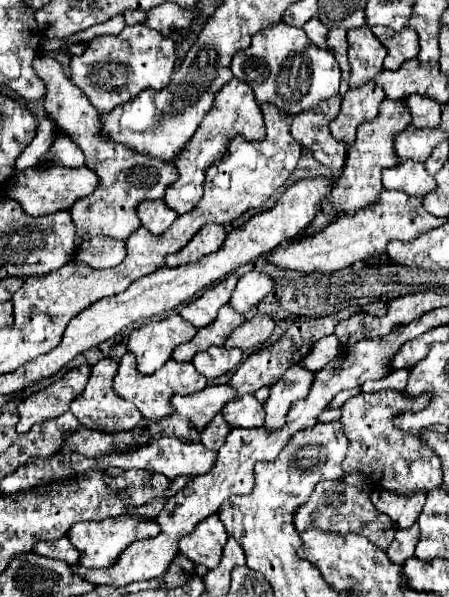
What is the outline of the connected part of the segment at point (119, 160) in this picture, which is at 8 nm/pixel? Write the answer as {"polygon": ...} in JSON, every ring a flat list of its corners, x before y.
{"polygon":[[37,55,35,61,33,61,33,69,35,73,45,81,45,87,47,87,47,95,45,95,45,111,47,115,57,123,57,127,67,133,85,153,85,165,91,167,99,179,101,179,101,185,95,193,79,199,71,209,71,219,75,223,75,245,83,243,83,241,89,241,91,237,95,235,109,235,109,237,115,237,115,239,121,239,121,241,127,241,127,237,139,229,139,217,137,217,137,203,141,199,161,199,167,185,173,185,177,179,179,179,179,171,175,171,175,165,169,163,169,161,163,161,163,159,155,159,155,157,147,157,145,153,135,153,133,149,127,149,115,141,107,141,103,137,103,121,101,121,101,115,97,113,97,109,87,101,87,97,83,95,83,91,71,83,71,79,63,73,63,67,51,57,51,55]]}

